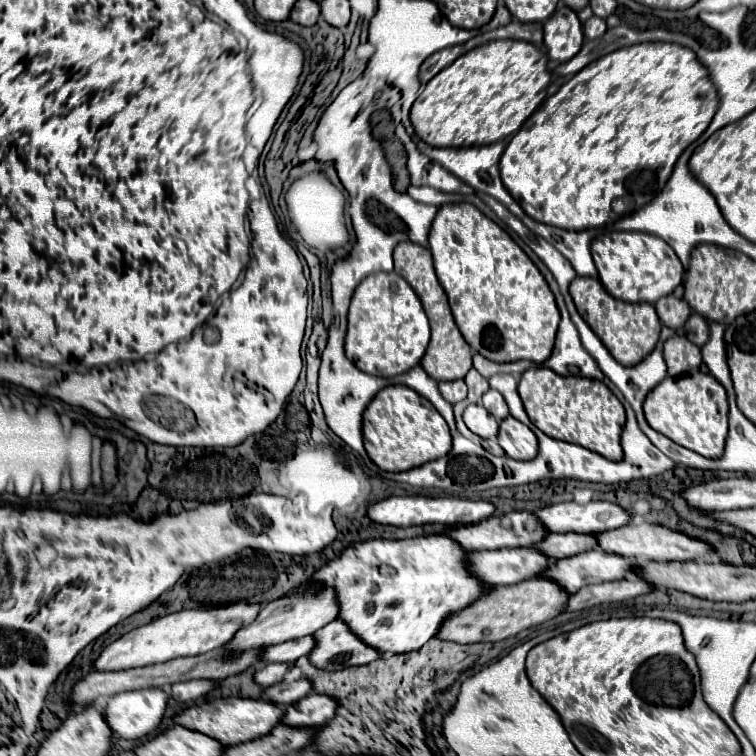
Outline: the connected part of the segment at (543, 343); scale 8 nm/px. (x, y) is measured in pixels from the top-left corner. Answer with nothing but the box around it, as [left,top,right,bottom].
[429,204,559,362]

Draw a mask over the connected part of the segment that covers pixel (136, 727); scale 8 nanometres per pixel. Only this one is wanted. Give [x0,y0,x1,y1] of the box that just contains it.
[105,688,169,740]

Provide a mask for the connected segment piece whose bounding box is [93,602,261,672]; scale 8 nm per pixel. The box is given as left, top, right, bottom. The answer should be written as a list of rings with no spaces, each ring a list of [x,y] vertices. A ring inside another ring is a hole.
[[[239,602],[239,604],[229,604],[223,608],[181,610],[175,614],[167,614],[151,624],[145,624],[145,626],[139,626],[139,628],[127,632],[119,640],[105,646],[103,652],[99,654],[99,658],[93,662],[93,670],[113,672],[113,670],[141,668],[141,666],[149,666],[149,664],[169,662],[173,658],[197,656],[197,654],[221,648],[223,644],[227,644],[233,638],[233,634],[239,628],[251,624],[257,618],[259,610],[261,610],[259,604]]]

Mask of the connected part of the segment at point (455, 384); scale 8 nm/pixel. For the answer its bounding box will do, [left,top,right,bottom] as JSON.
[439,380,467,404]

